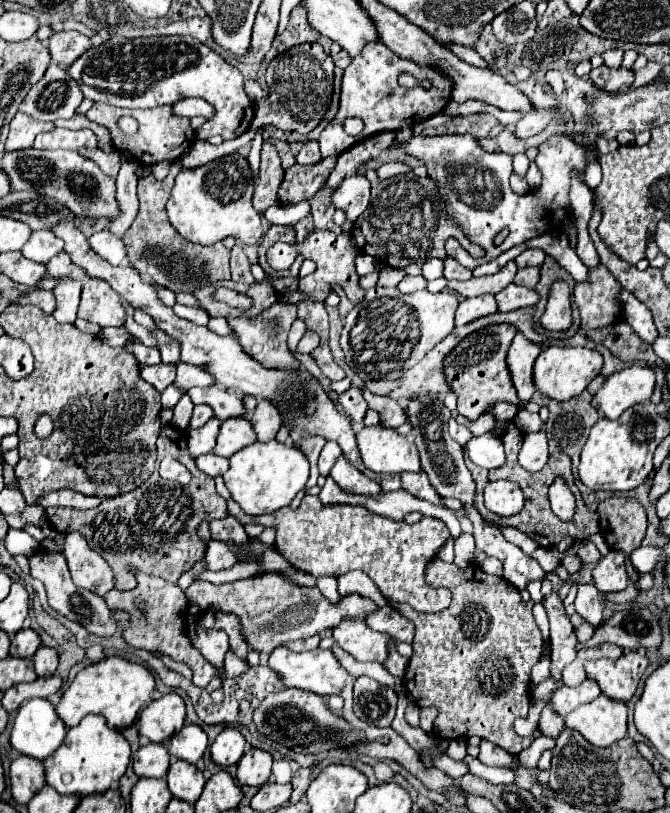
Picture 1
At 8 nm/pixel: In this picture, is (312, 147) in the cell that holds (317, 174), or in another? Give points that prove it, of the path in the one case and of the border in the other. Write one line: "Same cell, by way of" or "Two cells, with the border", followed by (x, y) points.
Two cells, with the border (296, 163), (302, 165), (313, 165), (317, 164), (317, 162), (320, 162), (322, 158)

